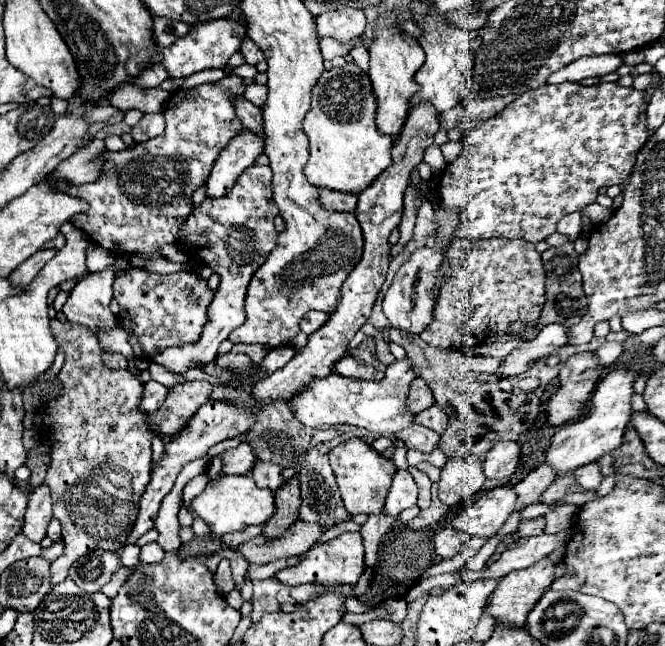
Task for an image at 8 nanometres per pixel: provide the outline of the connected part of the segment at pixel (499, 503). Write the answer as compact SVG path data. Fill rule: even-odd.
M497 486L487 490L477 502L473 502L463 514L451 520L453 530L461 530L469 536L489 538L497 534L501 524L513 512L515 494L509 486Z

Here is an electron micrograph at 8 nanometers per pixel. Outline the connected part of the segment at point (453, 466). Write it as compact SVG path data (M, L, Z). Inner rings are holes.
M477 456L451 458L441 470L439 498L447 506L469 504L470 498L483 486L485 474Z

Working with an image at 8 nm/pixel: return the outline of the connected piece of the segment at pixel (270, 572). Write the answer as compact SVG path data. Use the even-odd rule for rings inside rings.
M295 556L265 565L250 564L248 574L251 580L269 578L274 576L279 570L298 564L300 560L301 556Z

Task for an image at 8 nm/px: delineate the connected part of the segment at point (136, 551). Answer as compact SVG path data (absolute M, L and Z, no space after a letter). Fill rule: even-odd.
M127 544L123 550L121 550L121 564L123 566L131 566L135 568L139 564L139 554L141 554L141 546L137 544Z

